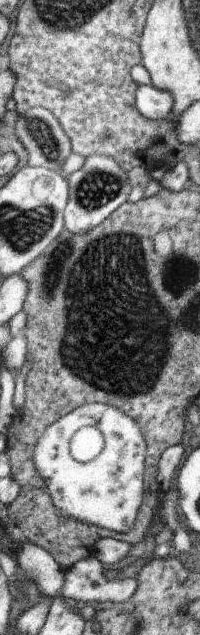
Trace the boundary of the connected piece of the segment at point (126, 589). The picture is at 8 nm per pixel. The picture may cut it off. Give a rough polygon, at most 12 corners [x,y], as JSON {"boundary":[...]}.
{"boundary":[[93,557],[65,570],[63,597],[125,602],[138,578],[107,580]]}

